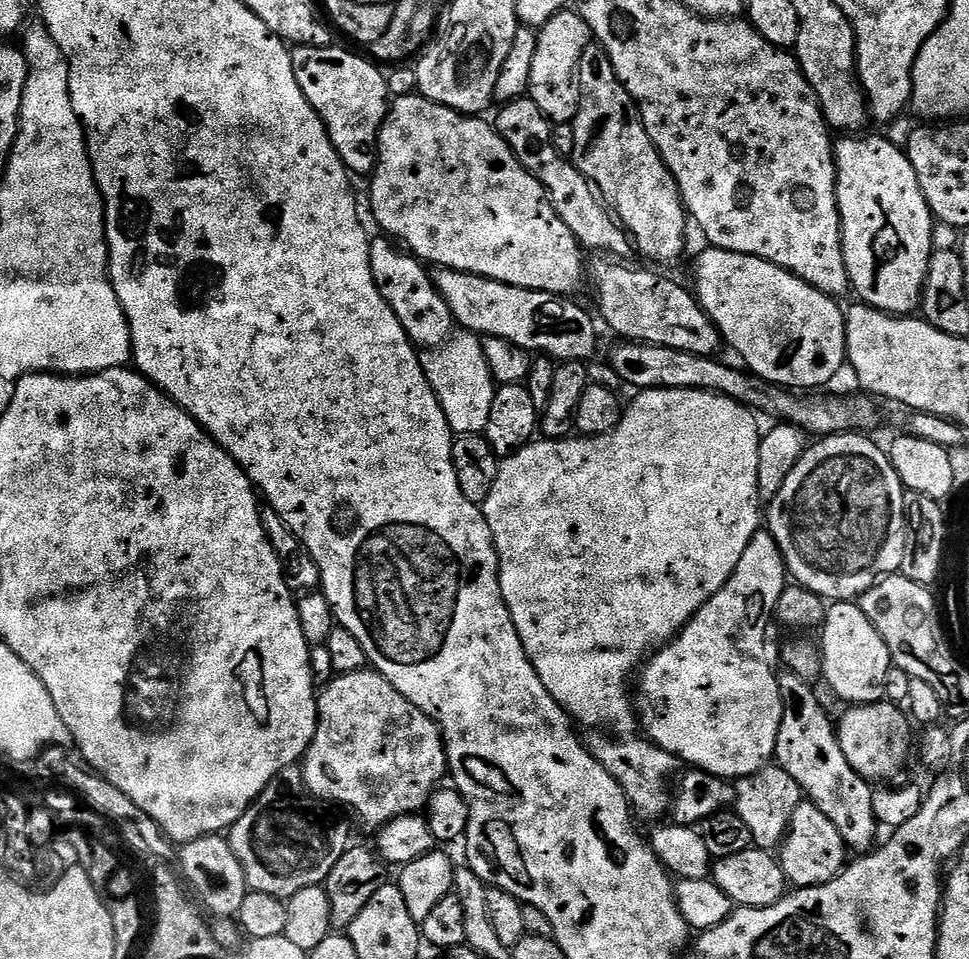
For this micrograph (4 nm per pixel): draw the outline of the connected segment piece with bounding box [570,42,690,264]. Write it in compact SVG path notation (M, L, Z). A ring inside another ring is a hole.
M595 42L589 44L582 54L578 83L580 109L571 123L574 130L574 150L570 154L576 168L600 193L601 200L608 205L612 215L628 233L637 253L641 252L660 264L678 259L684 252L684 235L688 232L688 224L690 228L690 217L684 200L680 197L680 187L676 185L671 170L658 154L650 134L646 134L640 110L632 95L622 86L618 74L614 74L614 66L606 50Z

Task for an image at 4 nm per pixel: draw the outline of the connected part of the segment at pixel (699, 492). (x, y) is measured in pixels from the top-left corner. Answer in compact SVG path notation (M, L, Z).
M650 388L641 391L632 400L632 405L623 409L620 424L614 430L610 430L601 436L581 436L566 440L546 440L543 438L533 439L531 444L527 444L525 448L519 448L513 456L507 457L501 463L500 476L494 478L494 490L490 490L490 498L486 498L486 502L482 505L482 511L486 522L490 526L490 534L494 538L494 546L498 554L498 562L502 566L502 587L504 589L504 601L510 610L510 618L514 622L514 626L518 630L518 638L522 638L522 646L526 650L526 654L530 658L530 662L534 666L534 670L538 674L538 678L542 678L542 686L546 686L546 690L550 690L550 694L559 702L568 713L569 717L577 725L593 724L591 727L596 730L607 730L609 733L615 734L620 738L628 738L633 735L632 732L637 731L638 716L634 711L634 700L628 696L628 679L651 657L660 651L669 640L679 634L684 627L692 621L692 616L706 602L710 602L710 598L714 598L714 594L718 594L718 590L722 590L722 586L726 586L726 582L734 574L734 570L738 566L738 562L742 558L742 554L746 554L746 546L750 546L752 539L756 537L757 532L762 528L762 505L760 503L760 495L758 494L758 456L759 446L762 437L762 429L757 413L740 404L737 400L726 398L722 394L714 394L706 390L674 390L673 388Z

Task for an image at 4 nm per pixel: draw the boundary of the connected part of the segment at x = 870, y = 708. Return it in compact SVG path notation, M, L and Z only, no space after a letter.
M881 702L878 704L858 704L847 709L841 720L838 720L836 737L842 746L842 754L846 754L846 762L859 776L876 786L888 786L904 772L904 767L908 764L908 755L912 752L912 728L913 721L909 713L905 711L899 703Z

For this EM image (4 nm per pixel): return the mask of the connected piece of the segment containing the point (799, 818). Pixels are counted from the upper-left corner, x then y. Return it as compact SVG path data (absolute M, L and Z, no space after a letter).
M801 802L794 810L788 823L788 833L784 836L784 843L778 849L778 859L784 871L785 881L793 889L813 888L830 882L846 867L846 845L842 834L838 834L834 822L818 810L811 802Z

